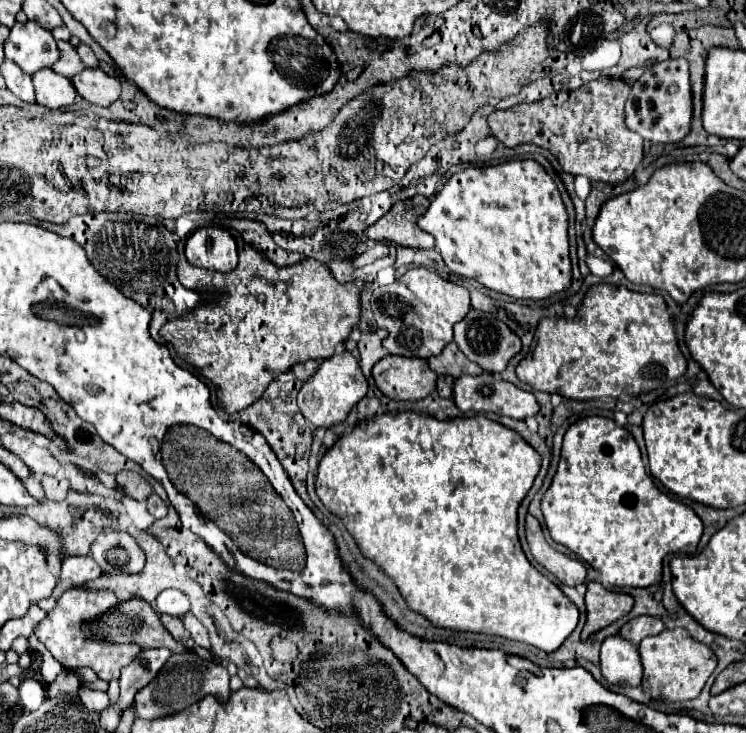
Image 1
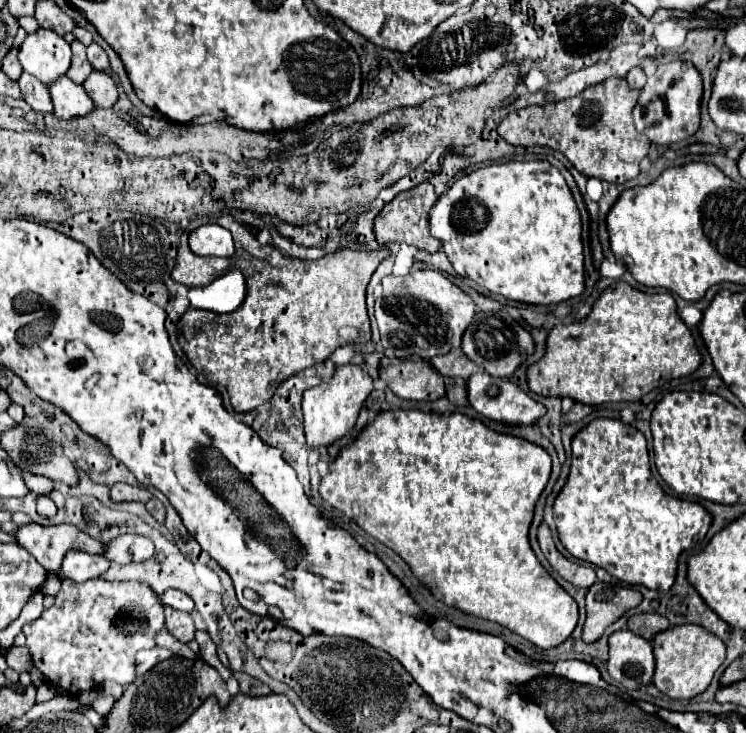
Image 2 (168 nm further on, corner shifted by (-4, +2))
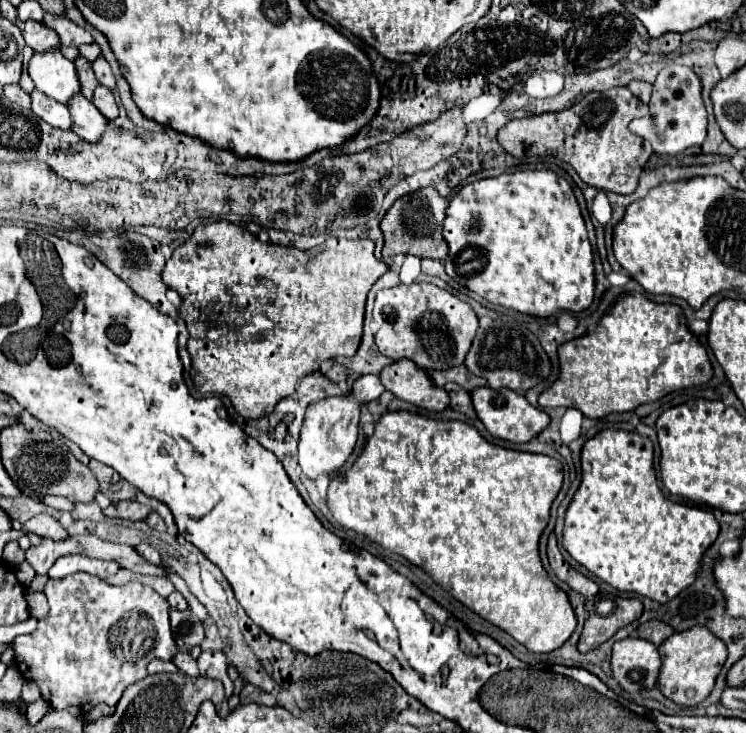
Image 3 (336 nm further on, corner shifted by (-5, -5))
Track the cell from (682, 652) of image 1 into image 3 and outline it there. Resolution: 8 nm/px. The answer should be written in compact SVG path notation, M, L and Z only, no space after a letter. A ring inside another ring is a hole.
M690 627L686 631L674 633L658 647L658 651L662 657L658 689L662 691L664 697L672 699L678 705L702 703L710 695L714 681L728 657L724 641L712 635L706 627Z

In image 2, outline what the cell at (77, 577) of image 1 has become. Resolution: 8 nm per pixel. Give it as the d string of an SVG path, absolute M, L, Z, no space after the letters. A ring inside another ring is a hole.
M71 550L71 554L67 554L67 558L63 560L61 574L75 582L85 582L95 576L101 576L109 566L111 564L101 554L87 554L87 552Z

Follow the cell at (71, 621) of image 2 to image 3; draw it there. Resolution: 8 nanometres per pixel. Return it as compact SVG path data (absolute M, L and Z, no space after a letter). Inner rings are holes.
M74 573L64 579L48 579L44 595L50 605L48 615L38 621L36 631L16 637L12 647L14 647L14 661L22 677L34 681L40 687L42 697L56 711L68 707L86 709L98 703L114 707L128 685L148 675L146 671L148 661L152 659L172 661L172 657L178 653L168 621L168 609L170 609L168 601L142 583L130 581L126 585L114 587L94 575Z

